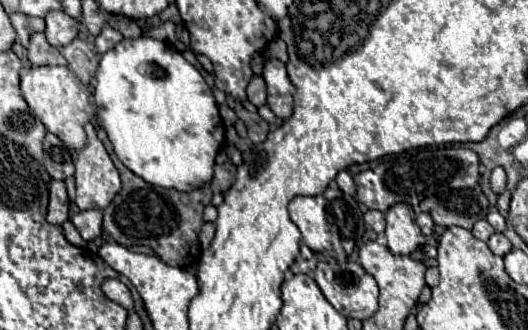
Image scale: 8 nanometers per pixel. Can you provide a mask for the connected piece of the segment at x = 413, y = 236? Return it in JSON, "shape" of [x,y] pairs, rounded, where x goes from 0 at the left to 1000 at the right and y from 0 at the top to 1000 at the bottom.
{"shape":[[[750,618],[731,642],[731,721],[735,758],[750,776],[777,776],[803,739],[803,715],[773,618]]]}

